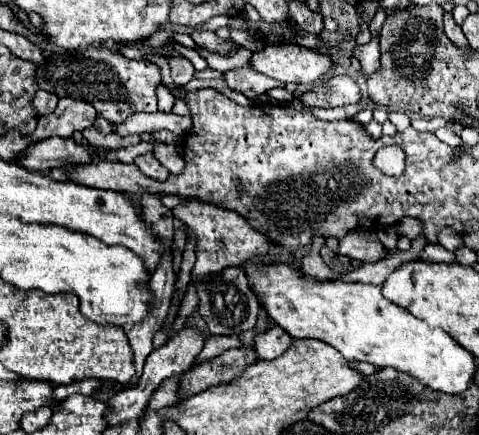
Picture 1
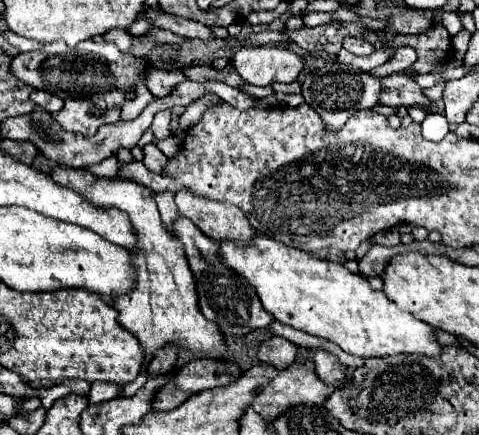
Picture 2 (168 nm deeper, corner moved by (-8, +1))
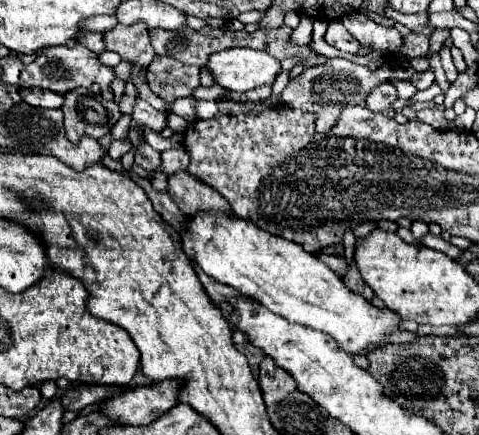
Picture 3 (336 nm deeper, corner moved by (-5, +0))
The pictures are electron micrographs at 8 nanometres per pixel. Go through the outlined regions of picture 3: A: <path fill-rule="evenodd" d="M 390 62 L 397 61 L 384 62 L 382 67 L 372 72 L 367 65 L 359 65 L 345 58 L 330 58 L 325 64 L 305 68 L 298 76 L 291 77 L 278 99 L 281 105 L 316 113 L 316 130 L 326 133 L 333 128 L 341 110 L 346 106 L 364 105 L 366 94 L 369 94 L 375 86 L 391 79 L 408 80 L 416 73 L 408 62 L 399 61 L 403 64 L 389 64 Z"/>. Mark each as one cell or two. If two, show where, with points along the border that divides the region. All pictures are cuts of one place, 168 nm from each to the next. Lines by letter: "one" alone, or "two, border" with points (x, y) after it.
A: one

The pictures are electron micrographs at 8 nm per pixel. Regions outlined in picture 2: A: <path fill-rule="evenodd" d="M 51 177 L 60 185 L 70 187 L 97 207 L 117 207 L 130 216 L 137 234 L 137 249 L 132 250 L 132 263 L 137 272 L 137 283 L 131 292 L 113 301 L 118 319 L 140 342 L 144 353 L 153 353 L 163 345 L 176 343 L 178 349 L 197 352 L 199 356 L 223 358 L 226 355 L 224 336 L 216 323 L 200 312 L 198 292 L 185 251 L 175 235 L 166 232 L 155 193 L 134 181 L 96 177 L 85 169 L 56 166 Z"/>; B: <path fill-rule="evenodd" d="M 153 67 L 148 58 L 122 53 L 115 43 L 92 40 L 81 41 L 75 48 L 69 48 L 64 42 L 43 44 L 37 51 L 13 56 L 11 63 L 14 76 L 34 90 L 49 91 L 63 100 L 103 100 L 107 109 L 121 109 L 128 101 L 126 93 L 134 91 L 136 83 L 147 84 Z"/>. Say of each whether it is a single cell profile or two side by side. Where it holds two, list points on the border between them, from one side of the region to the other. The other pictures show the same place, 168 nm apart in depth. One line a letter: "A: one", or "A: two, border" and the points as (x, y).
A: one
B: one

